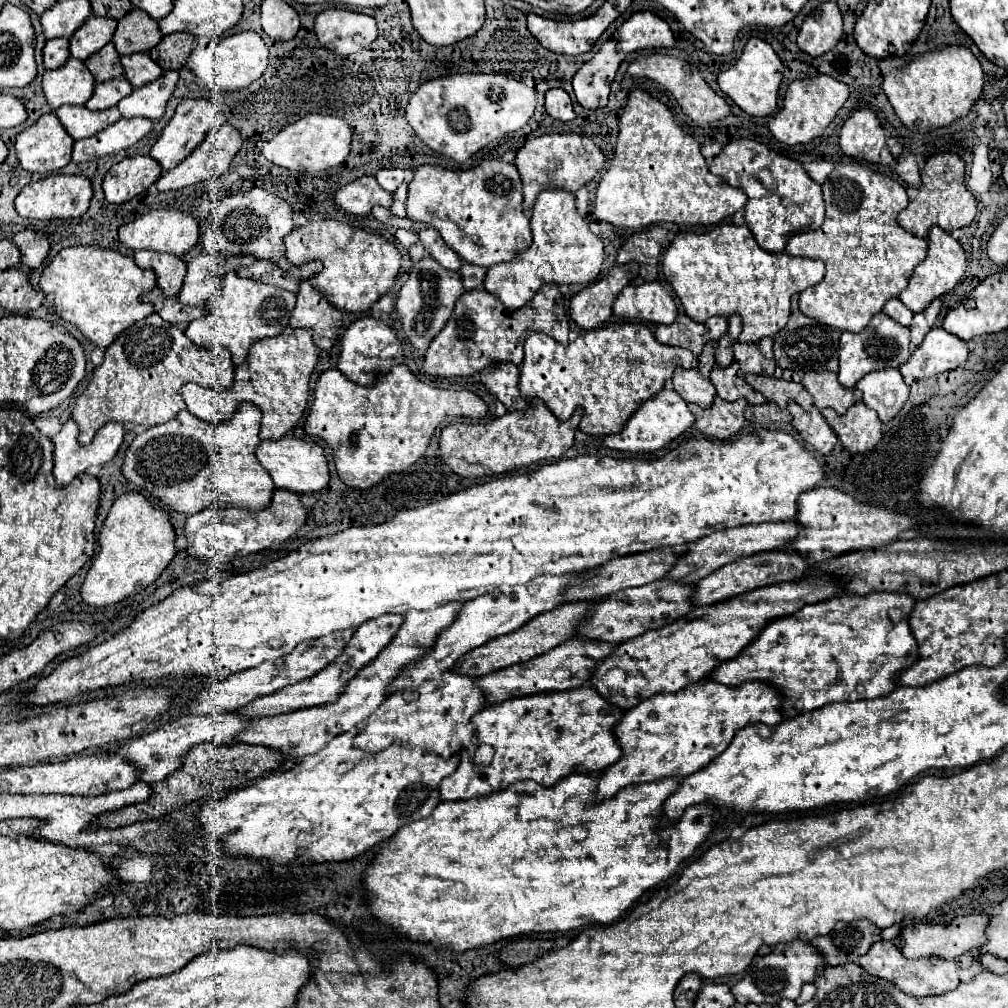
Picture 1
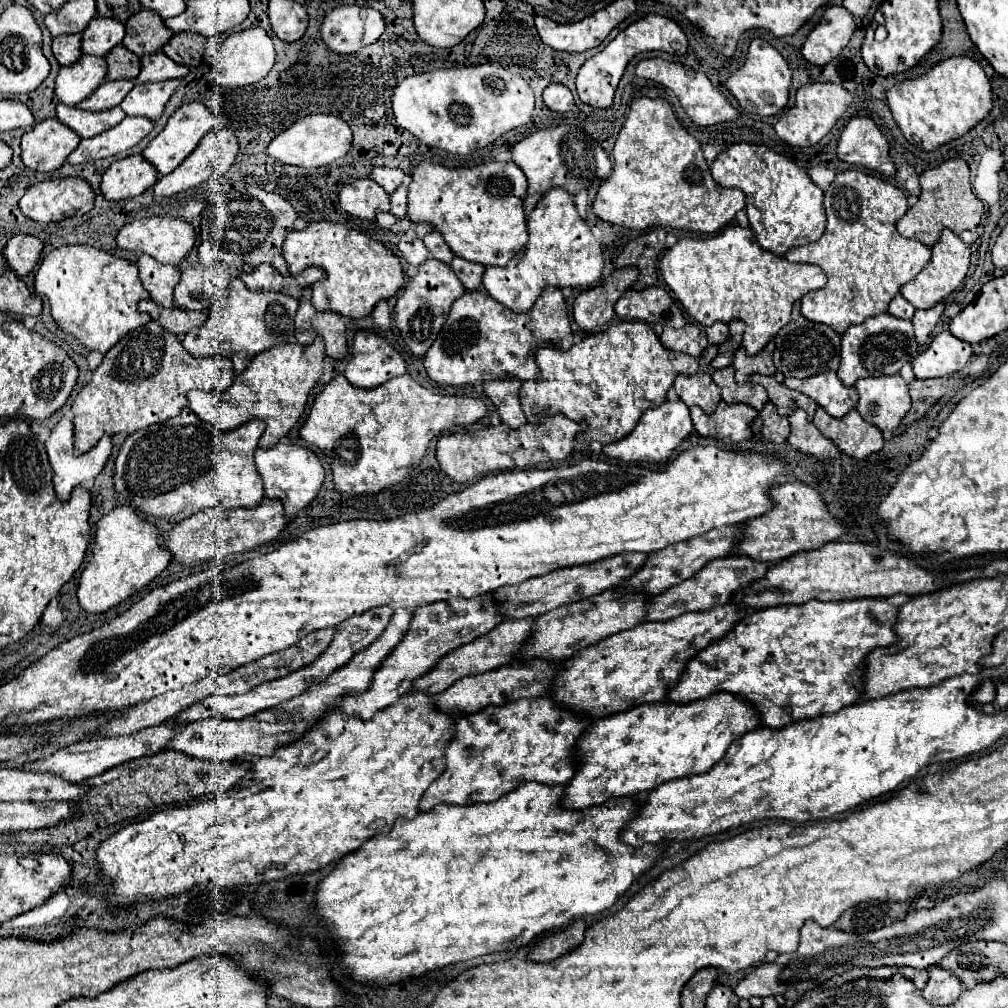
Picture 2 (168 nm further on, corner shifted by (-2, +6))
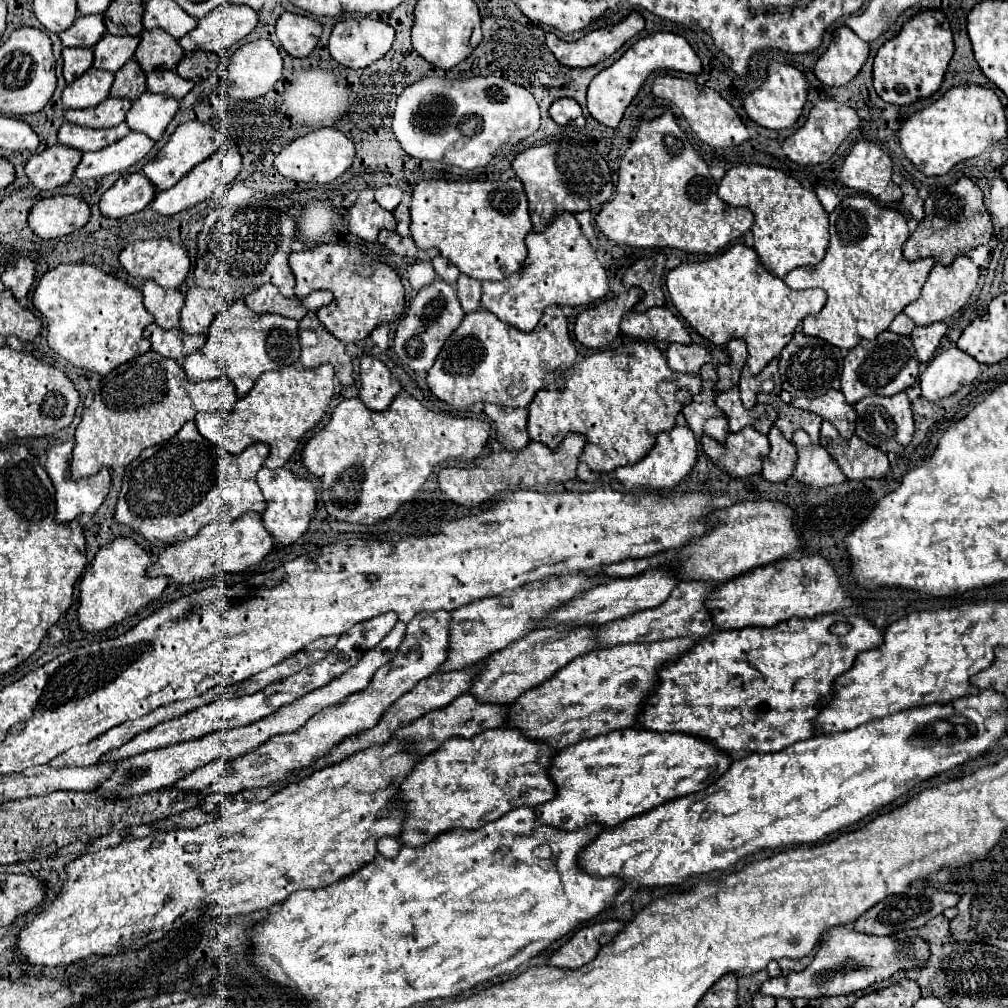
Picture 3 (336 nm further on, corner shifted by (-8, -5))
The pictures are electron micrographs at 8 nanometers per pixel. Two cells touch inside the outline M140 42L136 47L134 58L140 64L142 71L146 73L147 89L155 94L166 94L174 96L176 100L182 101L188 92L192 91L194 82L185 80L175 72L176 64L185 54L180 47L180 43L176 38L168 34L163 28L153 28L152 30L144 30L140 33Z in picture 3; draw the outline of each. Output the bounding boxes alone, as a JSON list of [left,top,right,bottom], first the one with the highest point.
[[133,28,185,73],[146,69,194,101]]

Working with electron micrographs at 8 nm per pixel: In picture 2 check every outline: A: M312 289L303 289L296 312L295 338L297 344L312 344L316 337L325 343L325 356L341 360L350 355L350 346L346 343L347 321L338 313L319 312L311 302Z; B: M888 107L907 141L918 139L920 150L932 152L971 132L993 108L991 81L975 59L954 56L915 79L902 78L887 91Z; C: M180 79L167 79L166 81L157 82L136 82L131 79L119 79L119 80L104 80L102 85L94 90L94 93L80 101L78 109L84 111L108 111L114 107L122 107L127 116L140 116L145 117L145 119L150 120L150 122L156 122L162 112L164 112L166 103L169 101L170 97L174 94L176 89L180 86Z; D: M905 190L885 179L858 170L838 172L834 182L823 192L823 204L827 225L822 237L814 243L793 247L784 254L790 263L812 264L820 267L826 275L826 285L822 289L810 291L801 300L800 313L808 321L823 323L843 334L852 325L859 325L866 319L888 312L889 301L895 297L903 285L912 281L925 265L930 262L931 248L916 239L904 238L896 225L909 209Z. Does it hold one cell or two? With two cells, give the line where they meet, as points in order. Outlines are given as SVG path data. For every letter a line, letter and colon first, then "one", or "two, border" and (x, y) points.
A: one
B: one
C: two, border (136, 82), (123, 97), (119, 105)
D: one

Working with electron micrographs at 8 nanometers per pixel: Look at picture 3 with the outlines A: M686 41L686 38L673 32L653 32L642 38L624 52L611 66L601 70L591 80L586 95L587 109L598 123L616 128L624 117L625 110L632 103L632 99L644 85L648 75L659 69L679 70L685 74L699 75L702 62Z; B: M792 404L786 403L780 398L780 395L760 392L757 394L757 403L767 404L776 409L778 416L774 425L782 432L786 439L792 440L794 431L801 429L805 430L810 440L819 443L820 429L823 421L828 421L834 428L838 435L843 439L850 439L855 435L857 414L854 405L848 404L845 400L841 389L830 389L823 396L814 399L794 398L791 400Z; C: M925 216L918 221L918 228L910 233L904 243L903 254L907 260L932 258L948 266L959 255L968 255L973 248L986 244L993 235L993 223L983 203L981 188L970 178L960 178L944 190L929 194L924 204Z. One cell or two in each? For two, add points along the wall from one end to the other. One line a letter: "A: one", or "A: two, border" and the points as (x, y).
A: one
B: two, border (791, 404), (813, 411), (823, 420)
C: one

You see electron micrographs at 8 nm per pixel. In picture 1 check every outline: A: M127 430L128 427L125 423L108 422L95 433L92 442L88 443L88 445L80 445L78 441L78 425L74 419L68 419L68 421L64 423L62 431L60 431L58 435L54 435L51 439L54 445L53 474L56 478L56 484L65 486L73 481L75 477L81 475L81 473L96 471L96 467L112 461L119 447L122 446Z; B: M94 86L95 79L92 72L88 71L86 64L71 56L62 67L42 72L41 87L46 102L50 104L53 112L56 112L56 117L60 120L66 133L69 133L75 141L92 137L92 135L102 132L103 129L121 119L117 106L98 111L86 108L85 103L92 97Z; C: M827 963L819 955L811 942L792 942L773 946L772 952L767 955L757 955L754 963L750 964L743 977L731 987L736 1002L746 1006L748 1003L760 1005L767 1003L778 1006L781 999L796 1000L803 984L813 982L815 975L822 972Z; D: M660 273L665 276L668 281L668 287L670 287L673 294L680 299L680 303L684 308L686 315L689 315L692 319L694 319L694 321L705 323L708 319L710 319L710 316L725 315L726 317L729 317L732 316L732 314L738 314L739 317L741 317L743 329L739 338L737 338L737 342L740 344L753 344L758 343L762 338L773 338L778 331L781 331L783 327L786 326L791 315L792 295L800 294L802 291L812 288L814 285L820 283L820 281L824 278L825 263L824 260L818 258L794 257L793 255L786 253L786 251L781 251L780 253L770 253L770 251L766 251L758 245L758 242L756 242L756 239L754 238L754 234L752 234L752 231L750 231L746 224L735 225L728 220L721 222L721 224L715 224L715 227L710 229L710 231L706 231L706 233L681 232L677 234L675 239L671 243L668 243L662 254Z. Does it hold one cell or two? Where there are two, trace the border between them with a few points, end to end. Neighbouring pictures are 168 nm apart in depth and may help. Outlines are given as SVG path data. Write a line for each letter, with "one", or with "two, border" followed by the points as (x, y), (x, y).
A: one
B: two, border (84, 105), (64, 104), (54, 111)
C: one
D: one

